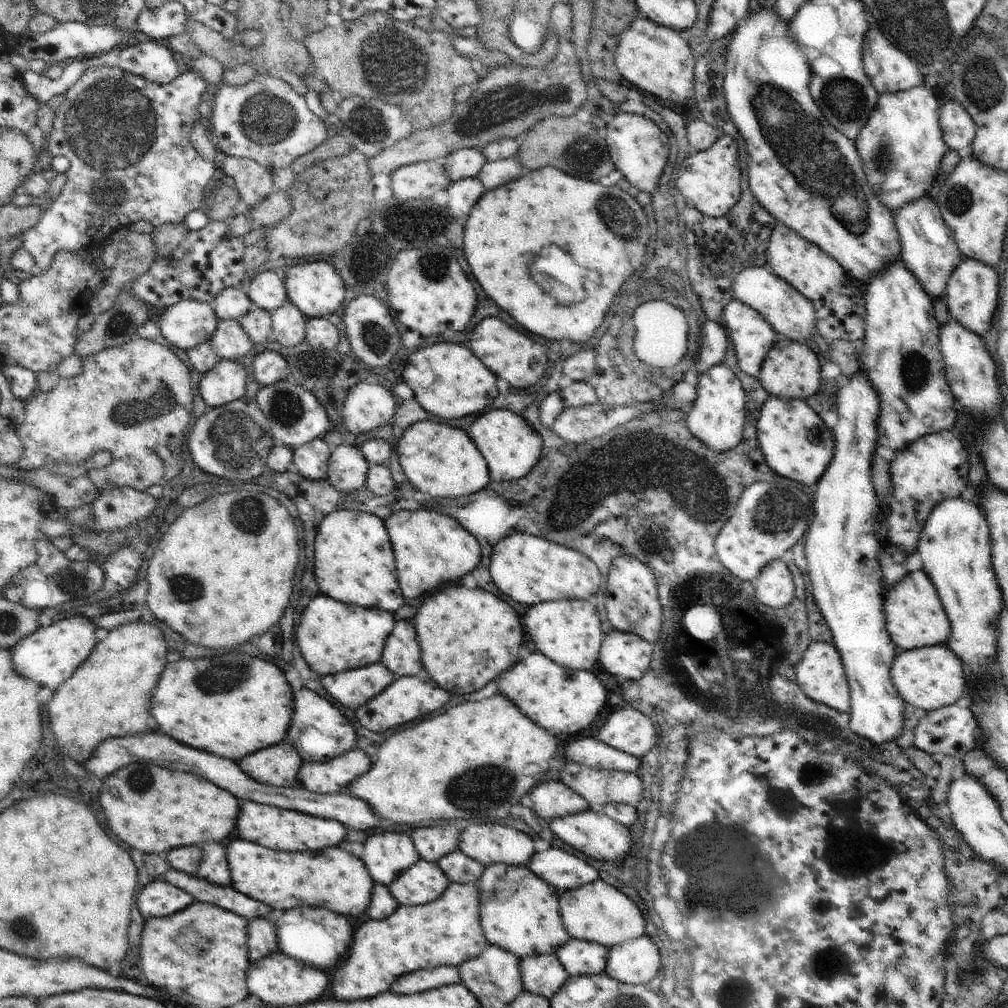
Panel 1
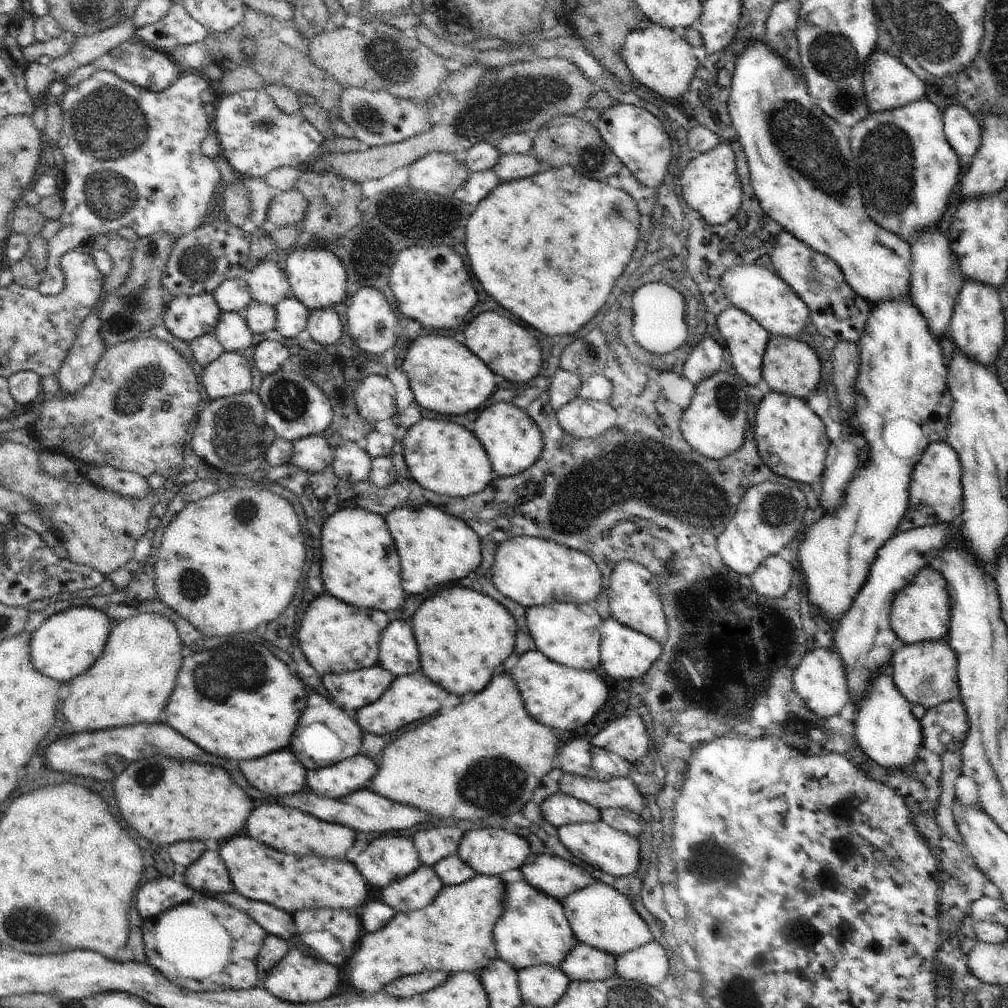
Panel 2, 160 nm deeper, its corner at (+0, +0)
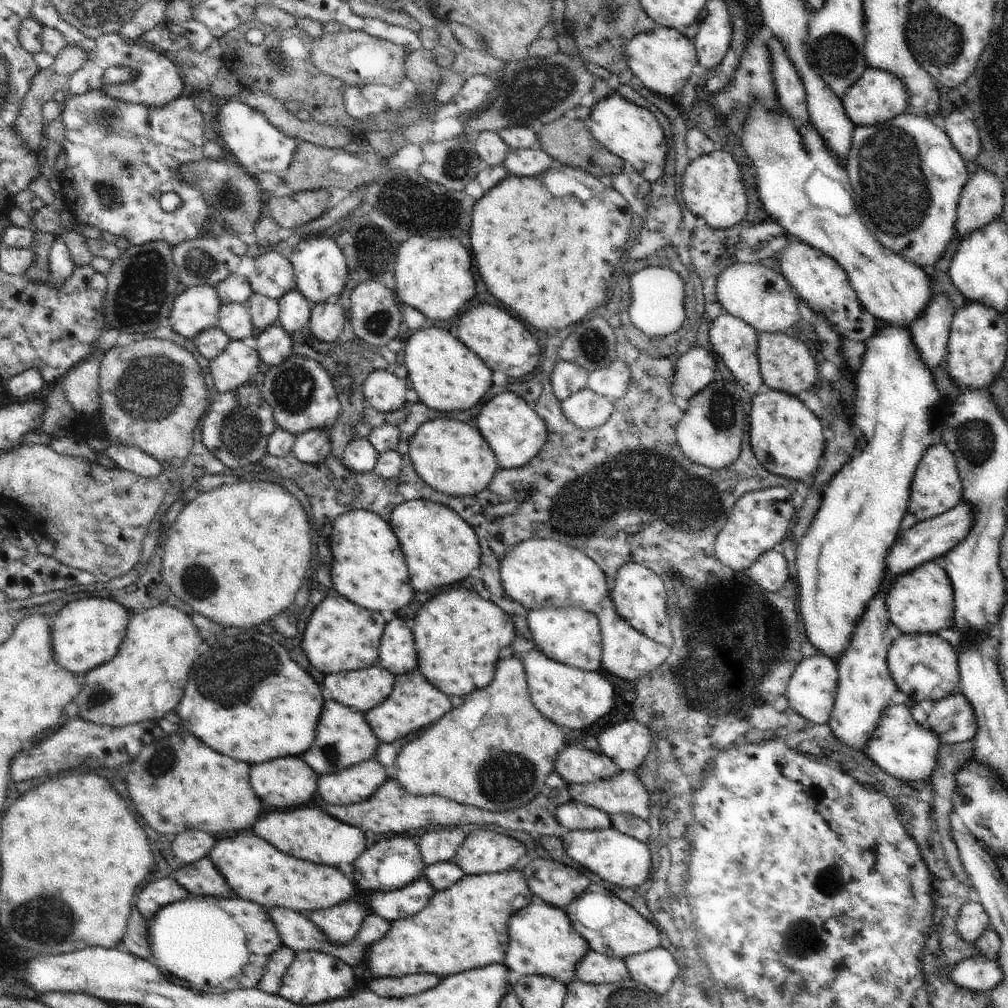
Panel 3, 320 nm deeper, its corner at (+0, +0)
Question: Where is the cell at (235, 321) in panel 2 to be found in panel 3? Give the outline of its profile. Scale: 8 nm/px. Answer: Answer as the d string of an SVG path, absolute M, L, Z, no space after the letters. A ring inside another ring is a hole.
M245 303L222 304L216 326L232 341L244 340L254 332L252 317Z

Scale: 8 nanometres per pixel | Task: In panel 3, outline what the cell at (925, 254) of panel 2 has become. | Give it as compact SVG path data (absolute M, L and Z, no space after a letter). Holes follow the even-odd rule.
M935 290L931 301L927 303L926 310L909 328L911 339L922 362L930 370L944 363L954 315L955 310L951 300Z

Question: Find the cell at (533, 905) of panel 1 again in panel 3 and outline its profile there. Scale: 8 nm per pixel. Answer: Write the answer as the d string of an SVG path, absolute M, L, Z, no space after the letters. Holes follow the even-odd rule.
M533 900L511 916L508 923L509 947L504 964L509 968L509 981L515 985L524 975L555 978L565 985L576 980L578 963L591 951L588 941L574 928L560 907Z

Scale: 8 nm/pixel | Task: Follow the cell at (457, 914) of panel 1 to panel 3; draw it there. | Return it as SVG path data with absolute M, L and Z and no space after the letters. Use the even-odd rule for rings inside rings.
M518 869L464 875L454 886L436 891L418 914L391 922L386 936L362 956L368 966L368 979L426 972L447 977L471 968L502 964L510 942L509 920L533 900L536 896Z

